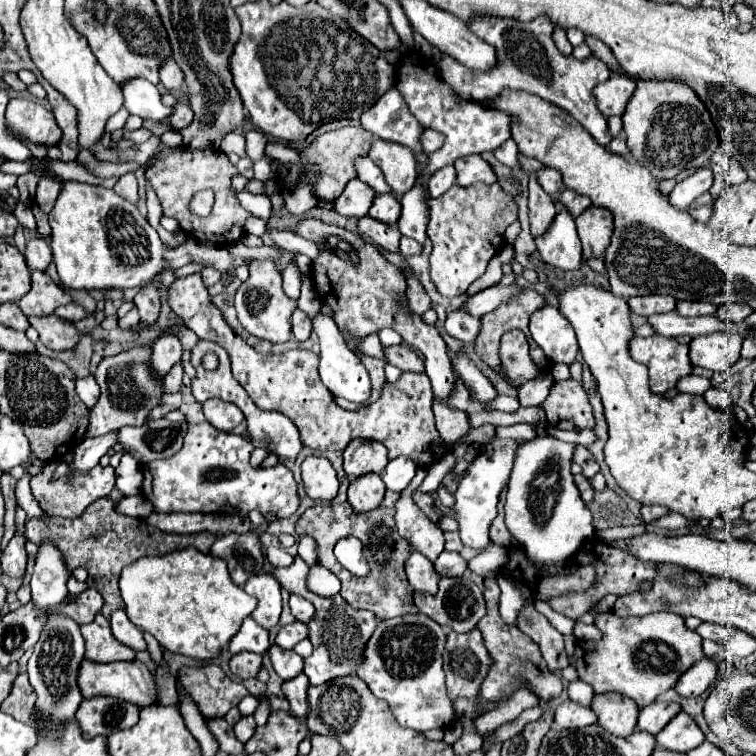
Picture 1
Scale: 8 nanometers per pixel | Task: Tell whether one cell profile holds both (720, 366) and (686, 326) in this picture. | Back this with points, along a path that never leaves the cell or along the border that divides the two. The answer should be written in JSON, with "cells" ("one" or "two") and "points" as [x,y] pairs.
{"cells":"two","points":[[692,339],[697,338],[697,336],[704,336],[707,334],[711,335],[717,332],[725,333],[737,330]]}

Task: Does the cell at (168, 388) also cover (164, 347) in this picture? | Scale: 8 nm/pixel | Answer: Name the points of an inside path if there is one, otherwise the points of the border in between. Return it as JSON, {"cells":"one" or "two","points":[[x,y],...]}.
{"cells":"two","points":[[161,380],[165,378],[167,374],[169,374],[169,372],[173,369],[173,366],[175,364],[181,362]]}

